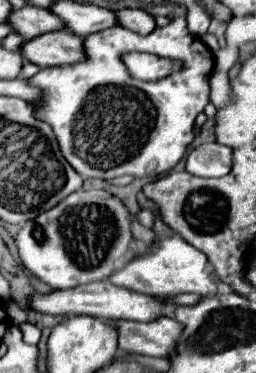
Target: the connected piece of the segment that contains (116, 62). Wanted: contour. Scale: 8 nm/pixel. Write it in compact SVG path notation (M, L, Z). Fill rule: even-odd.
M172 18L168 26L154 28L142 36L124 26L112 26L102 32L84 38L84 60L68 66L42 68L36 76L28 78L26 84L42 92L38 106L34 106L34 118L52 126L62 156L82 178L110 180L116 176L150 178L170 172L180 158L186 154L188 144L194 140L194 118L204 110L210 96L210 76L214 68L214 56L204 42L188 32L184 18ZM148 52L162 58L178 58L184 62L184 70L158 82L134 80L124 62L122 54Z

